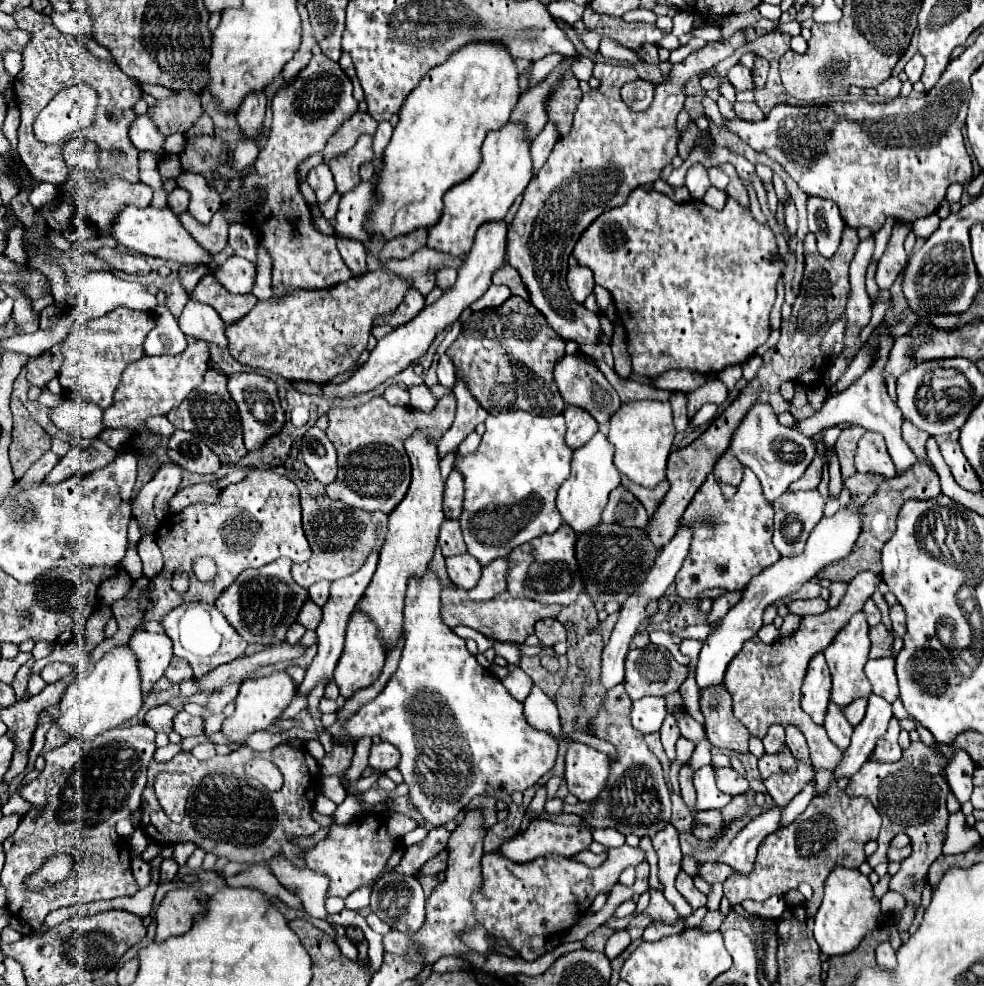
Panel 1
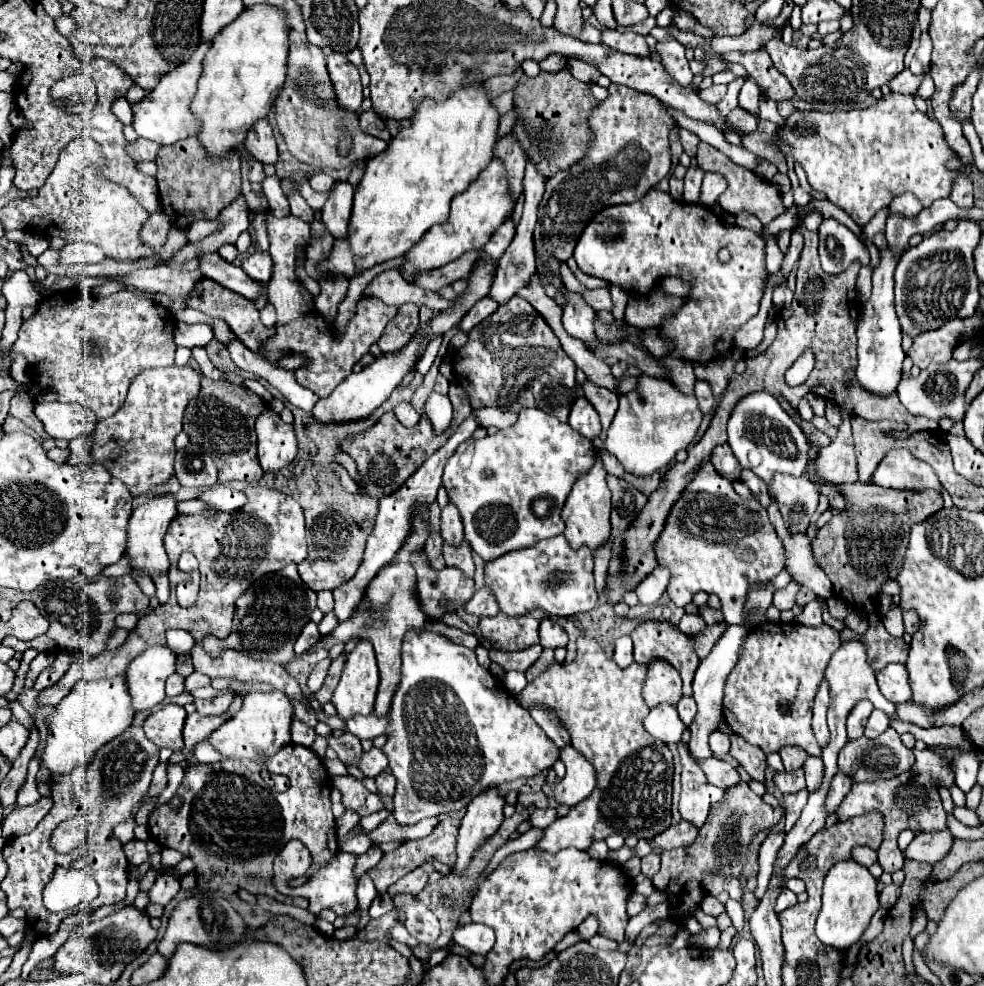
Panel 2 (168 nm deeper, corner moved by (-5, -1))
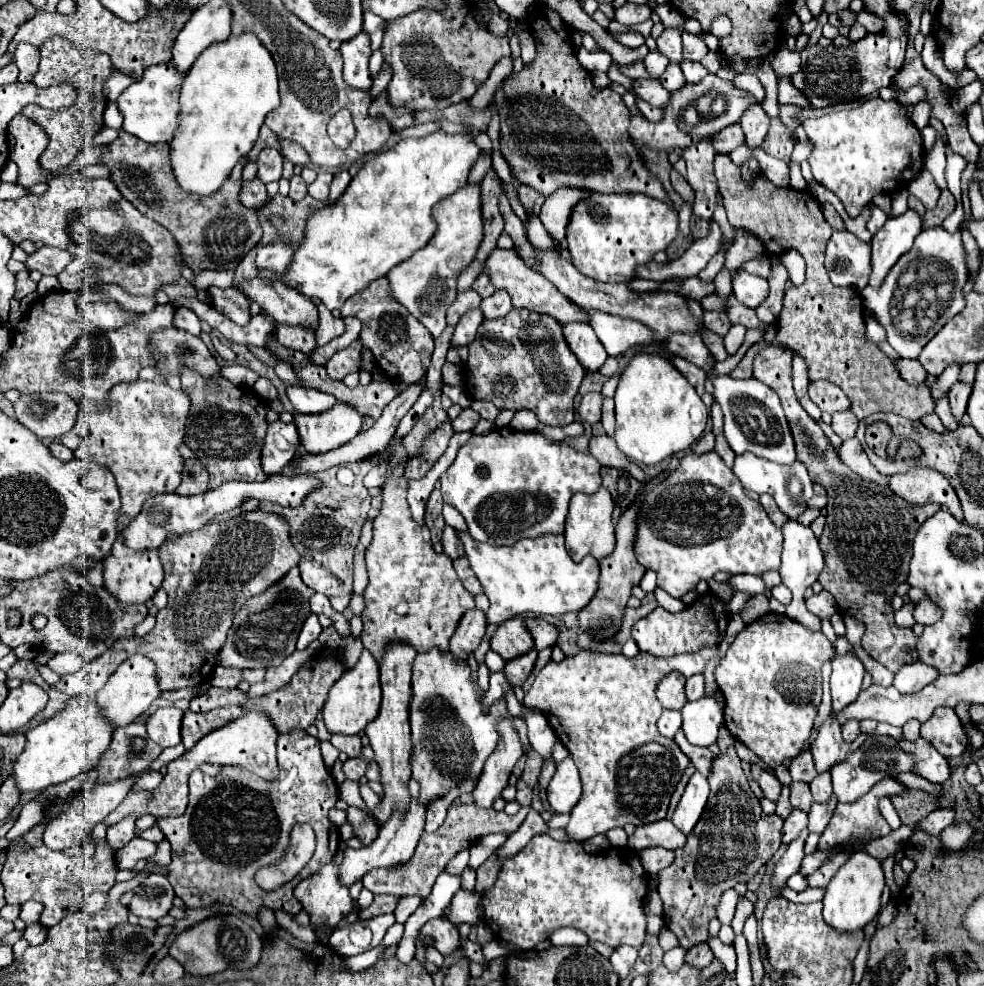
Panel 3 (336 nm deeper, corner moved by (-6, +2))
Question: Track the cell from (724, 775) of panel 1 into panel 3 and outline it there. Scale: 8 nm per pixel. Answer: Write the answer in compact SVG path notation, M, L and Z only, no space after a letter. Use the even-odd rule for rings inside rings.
M679 731L677 735L675 735L675 741L677 741L677 745L679 745L679 749L693 761L693 765L695 765L695 769L701 773L701 775L705 775L707 777L707 773L711 771L711 761L713 761L713 753L709 751L709 749L705 749L705 747L697 747L697 745L691 745L687 739L685 739L685 735Z

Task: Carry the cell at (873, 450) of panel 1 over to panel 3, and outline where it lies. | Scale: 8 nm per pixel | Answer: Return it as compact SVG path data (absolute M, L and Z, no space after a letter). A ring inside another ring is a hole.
M913 467L905 475L891 475L889 487L901 499L913 505L925 505L925 503L945 505L957 521L963 521L963 511L959 499L955 497L955 491L951 489L949 481L941 473L935 473L933 469Z

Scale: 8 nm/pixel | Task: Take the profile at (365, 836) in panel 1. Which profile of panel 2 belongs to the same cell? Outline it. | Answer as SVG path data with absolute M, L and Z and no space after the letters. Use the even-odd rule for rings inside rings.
M336 852L336 856L324 866L320 868L306 884L302 884L298 887L288 886L286 888L286 894L280 892L285 896L306 896L310 900L310 906L308 910L312 914L318 914L320 910L324 908L332 908L338 916L344 916L348 912L352 912L356 906L358 906L358 900L356 900L356 876L354 876L354 868L356 868L356 860L358 856L356 854L348 854L348 852Z

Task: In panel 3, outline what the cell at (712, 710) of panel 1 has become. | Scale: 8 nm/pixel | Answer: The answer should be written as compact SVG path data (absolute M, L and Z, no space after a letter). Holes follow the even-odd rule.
M753 765L751 769L753 769L753 779L761 785L765 797L771 799L773 803L777 803L777 797L779 797L779 793L781 793L781 783L779 783L779 779L773 777L771 773L763 771L763 769L757 767L757 765Z

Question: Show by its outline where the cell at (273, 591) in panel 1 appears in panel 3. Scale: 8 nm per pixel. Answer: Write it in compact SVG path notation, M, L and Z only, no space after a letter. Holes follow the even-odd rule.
M291 569L283 581L267 589L267 593L251 597L247 605L235 615L235 621L227 633L227 643L219 651L219 663L223 667L233 669L267 669L273 665L281 665L285 657L295 651L295 643L299 637L299 629L307 619L309 603L307 599L313 591L301 581L299 569Z

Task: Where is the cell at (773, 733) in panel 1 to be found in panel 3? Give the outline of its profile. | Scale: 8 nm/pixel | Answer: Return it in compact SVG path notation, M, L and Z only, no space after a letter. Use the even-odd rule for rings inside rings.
M807 751L807 753L803 753L801 757L793 759L793 763L791 763L791 767L789 767L789 773L791 773L793 781L805 781L805 783L813 781L817 773L815 773L815 763L813 763L811 753Z

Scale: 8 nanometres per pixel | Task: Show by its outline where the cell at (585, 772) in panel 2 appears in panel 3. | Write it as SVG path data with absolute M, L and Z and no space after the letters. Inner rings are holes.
M567 757L557 765L557 771L547 787L547 799L557 813L569 813L579 801L579 797L581 797L579 771L575 769L571 757Z

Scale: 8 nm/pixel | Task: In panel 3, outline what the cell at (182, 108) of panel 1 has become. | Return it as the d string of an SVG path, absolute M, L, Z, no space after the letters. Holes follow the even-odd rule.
M171 63L151 65L145 69L139 81L133 81L119 97L117 107L123 115L123 129L143 141L149 143L167 143L171 141L177 129L177 115L179 115L179 89L183 77L175 75Z

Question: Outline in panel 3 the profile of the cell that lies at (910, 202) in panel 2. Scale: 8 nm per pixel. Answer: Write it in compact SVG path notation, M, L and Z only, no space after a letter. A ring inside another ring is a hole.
M923 169L917 177L911 179L909 183L909 193L913 193L915 197L919 197L925 205L925 209L933 209L937 205L937 199L939 199L939 191L935 191L937 185L933 181L933 175ZM937 195L937 197L935 197Z

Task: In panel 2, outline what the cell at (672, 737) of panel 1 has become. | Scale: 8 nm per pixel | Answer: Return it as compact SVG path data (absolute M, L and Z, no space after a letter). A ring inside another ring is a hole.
M677 743L682 765L680 814L684 820L702 826L710 806L718 804L724 798L724 792L708 782L702 768L694 764L688 749L681 743Z

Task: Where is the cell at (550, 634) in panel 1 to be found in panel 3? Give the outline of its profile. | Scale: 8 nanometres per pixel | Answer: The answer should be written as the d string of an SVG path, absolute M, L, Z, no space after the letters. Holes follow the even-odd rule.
M529 617L523 621L527 631L531 633L533 641L535 641L535 649L545 649L545 647L553 647L557 643L557 627L539 619L539 617Z

